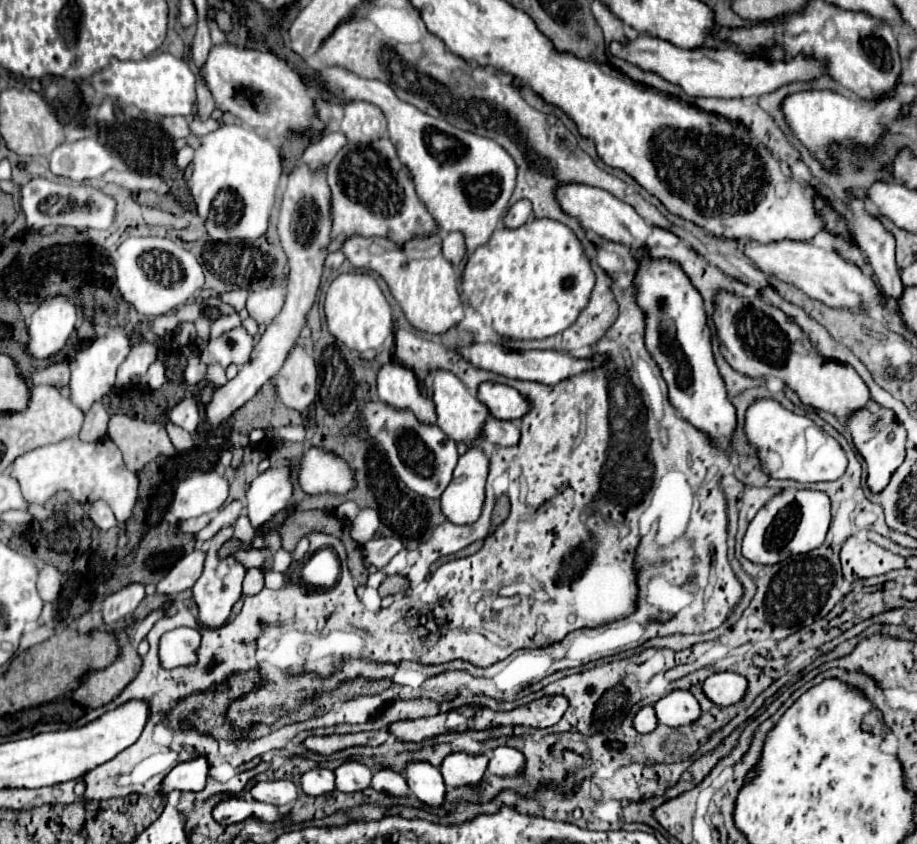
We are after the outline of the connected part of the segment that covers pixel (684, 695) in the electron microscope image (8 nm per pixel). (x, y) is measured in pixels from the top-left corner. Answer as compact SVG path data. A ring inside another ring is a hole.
M684 689L670 691L666 697L658 699L652 707L656 711L658 723L668 727L690 725L700 717L698 701L690 691L684 691Z

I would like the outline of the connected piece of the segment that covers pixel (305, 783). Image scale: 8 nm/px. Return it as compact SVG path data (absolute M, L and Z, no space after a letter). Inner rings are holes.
M310 769L300 779L300 789L306 795L324 795L334 791L334 773L330 769Z

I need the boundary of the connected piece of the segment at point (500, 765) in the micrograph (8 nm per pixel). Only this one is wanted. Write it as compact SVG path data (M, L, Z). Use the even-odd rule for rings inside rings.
M496 747L488 761L488 773L500 777L514 777L524 769L524 755L512 747Z

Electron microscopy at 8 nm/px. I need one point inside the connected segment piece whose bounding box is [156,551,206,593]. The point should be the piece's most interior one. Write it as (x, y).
(186, 572)

